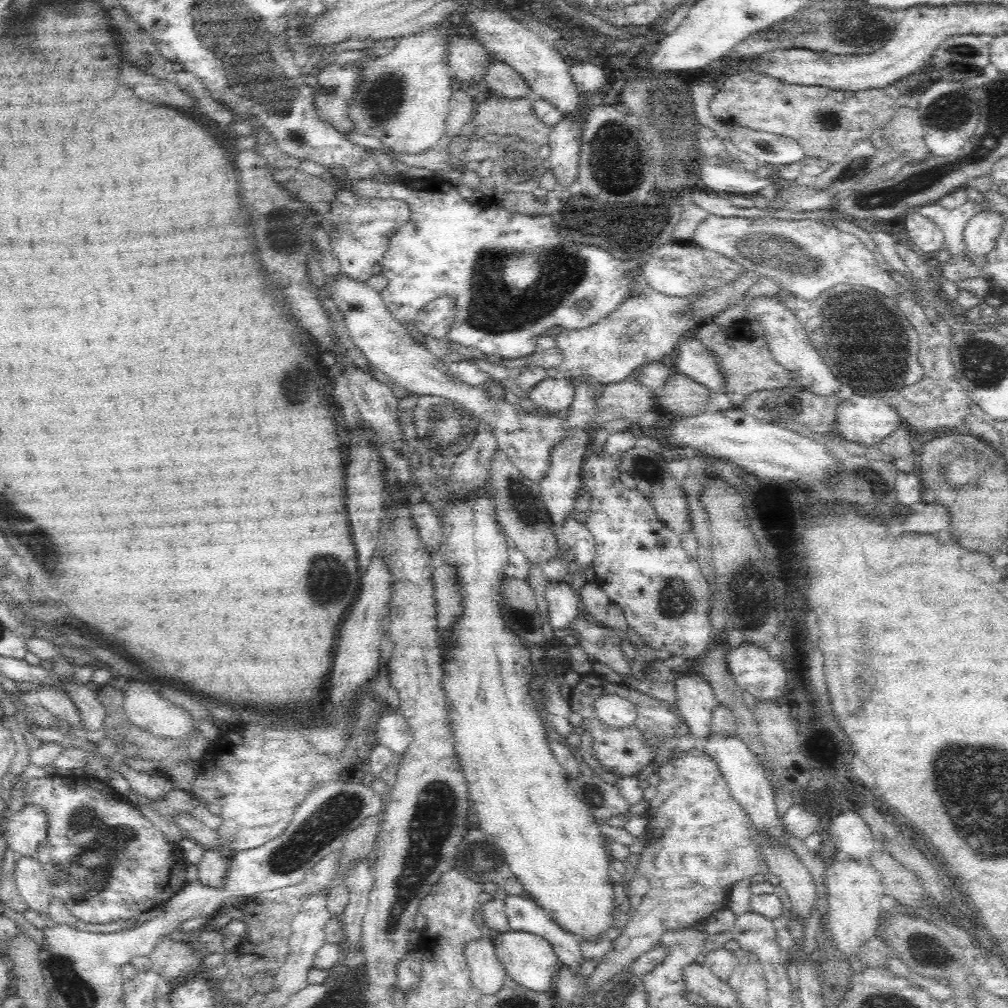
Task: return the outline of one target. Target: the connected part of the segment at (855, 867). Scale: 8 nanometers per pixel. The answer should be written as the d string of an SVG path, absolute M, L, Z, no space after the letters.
M837 856L825 870L824 884L828 902L826 928L834 939L834 947L847 960L852 954L857 954L865 942L881 935L878 920L884 915L884 910L880 907L880 900L885 896L882 879L869 861Z

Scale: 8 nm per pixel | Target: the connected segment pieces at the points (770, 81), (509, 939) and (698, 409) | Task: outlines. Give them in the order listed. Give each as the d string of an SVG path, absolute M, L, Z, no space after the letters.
M741 62L736 63L736 68L731 68L730 72L724 72L718 84L722 90L714 92L714 96L708 105L710 105L710 112L720 122L739 124L744 128L793 138L798 141L806 157L824 159L830 165L840 163L854 144L864 140L864 138L870 138L874 132L878 132L901 107L898 103L900 92L896 90L894 85L886 88L848 92L823 86L788 84L785 81L756 72Z
M510 930L494 935L492 941L497 957L505 968L505 974L514 980L515 984L536 992L550 992L561 964L549 940L529 932Z
M674 372L656 394L656 405L670 417L700 416L712 408L712 396L713 393L705 386L689 376Z

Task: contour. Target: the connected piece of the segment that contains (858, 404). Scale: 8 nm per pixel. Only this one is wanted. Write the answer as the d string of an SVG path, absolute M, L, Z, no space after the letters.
M858 394L841 401L833 424L833 430L837 436L864 446L880 444L887 436L902 427L901 418L898 416L893 401Z

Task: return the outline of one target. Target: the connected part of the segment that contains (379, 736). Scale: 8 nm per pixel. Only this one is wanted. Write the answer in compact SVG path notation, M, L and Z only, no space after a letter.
M398 709L381 716L373 730L373 738L376 745L386 746L396 758L401 757L408 749L412 743L413 733Z

